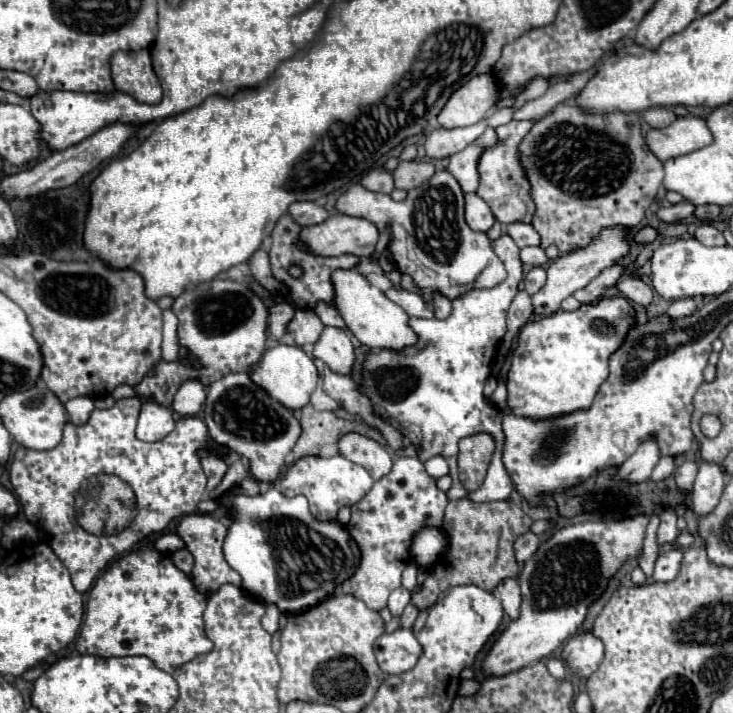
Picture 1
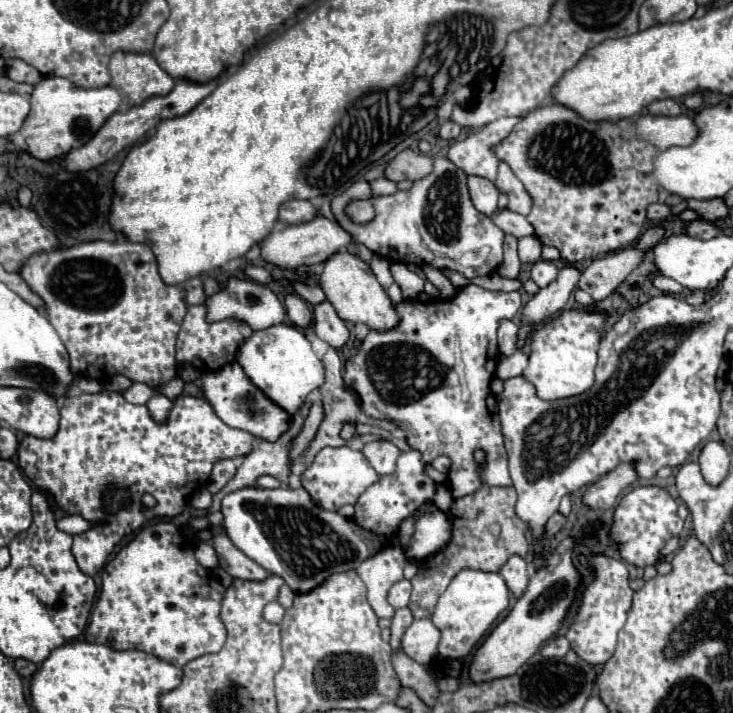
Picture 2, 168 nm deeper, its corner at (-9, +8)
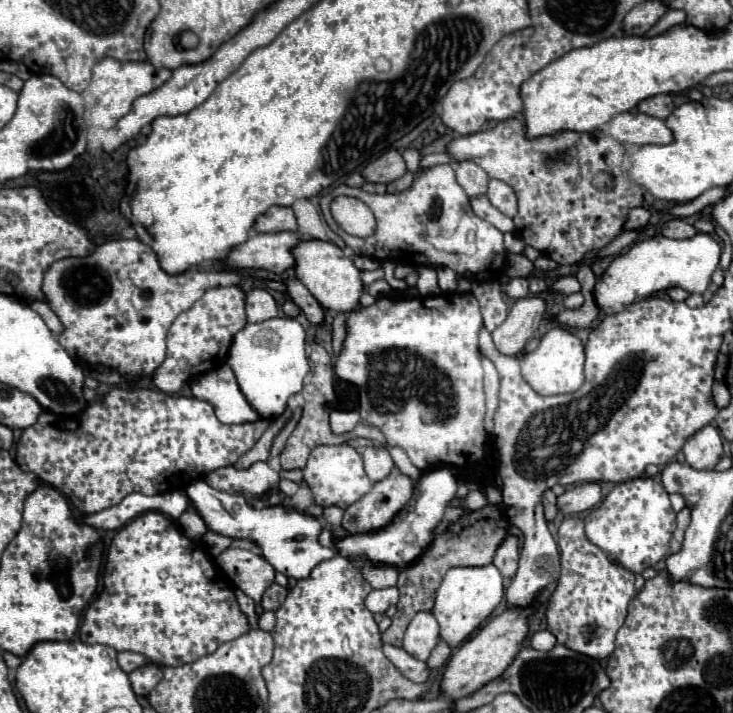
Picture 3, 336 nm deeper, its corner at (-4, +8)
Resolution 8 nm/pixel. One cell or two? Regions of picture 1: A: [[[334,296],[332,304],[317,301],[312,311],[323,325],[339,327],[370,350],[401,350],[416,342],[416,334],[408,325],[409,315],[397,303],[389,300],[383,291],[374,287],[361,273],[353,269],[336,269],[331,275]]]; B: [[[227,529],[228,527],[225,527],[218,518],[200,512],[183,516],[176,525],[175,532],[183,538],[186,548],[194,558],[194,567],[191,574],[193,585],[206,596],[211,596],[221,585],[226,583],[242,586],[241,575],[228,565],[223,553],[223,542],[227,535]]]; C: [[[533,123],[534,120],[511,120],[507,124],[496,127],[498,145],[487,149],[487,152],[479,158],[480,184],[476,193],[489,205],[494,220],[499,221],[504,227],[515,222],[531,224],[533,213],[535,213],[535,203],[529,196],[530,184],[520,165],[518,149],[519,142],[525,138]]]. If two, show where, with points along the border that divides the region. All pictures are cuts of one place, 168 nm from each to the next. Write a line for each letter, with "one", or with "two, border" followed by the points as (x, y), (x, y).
A: two, border (331, 304), (341, 317), (348, 331)
B: one
C: one

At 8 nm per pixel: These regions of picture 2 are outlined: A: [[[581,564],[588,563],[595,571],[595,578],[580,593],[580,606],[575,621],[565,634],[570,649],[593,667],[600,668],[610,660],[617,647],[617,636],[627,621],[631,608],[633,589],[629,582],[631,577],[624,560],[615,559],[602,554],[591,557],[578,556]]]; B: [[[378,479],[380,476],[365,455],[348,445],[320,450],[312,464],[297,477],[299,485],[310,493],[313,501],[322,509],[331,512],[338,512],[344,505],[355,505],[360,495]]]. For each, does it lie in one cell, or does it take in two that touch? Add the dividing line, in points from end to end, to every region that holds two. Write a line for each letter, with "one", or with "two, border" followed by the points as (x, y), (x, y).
A: one
B: one

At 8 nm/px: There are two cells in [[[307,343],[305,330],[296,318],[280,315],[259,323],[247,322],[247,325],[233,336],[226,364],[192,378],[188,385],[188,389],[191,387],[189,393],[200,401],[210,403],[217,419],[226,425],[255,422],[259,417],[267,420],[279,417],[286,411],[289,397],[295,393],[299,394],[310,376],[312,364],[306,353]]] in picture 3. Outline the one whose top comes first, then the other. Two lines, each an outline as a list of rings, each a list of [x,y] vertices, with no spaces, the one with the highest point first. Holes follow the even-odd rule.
[[[280,315],[259,323],[248,323],[233,336],[226,364],[237,378],[239,389],[255,412],[267,420],[286,411],[289,397],[299,394],[310,376],[312,364],[306,353],[308,339],[296,318]]]
[[[228,364],[192,378],[188,389],[190,387],[189,393],[200,401],[210,403],[215,416],[223,424],[255,422],[260,417],[241,393],[237,378]]]

